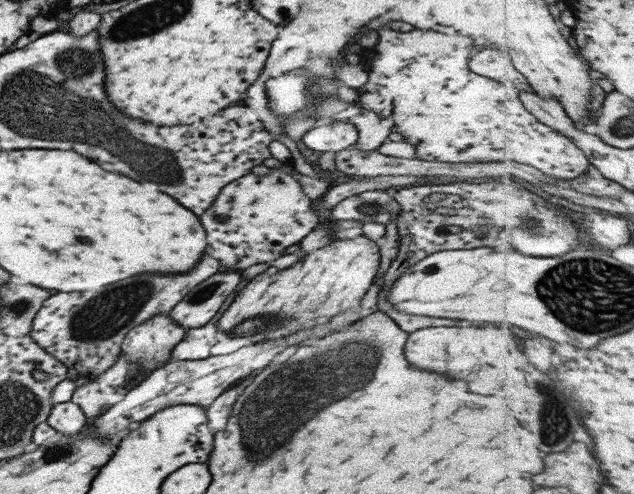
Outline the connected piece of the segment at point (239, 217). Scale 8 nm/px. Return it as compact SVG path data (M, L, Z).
M271 169L264 176L250 172L225 185L215 202L199 219L208 233L208 243L210 243L210 249L214 251L214 259L218 259L223 265L222 269L241 273L256 263L268 263L268 261L280 259L280 256L284 253L288 254L288 251L295 248L297 242L314 230L320 222L313 208L313 202L302 190L298 179L284 169Z

